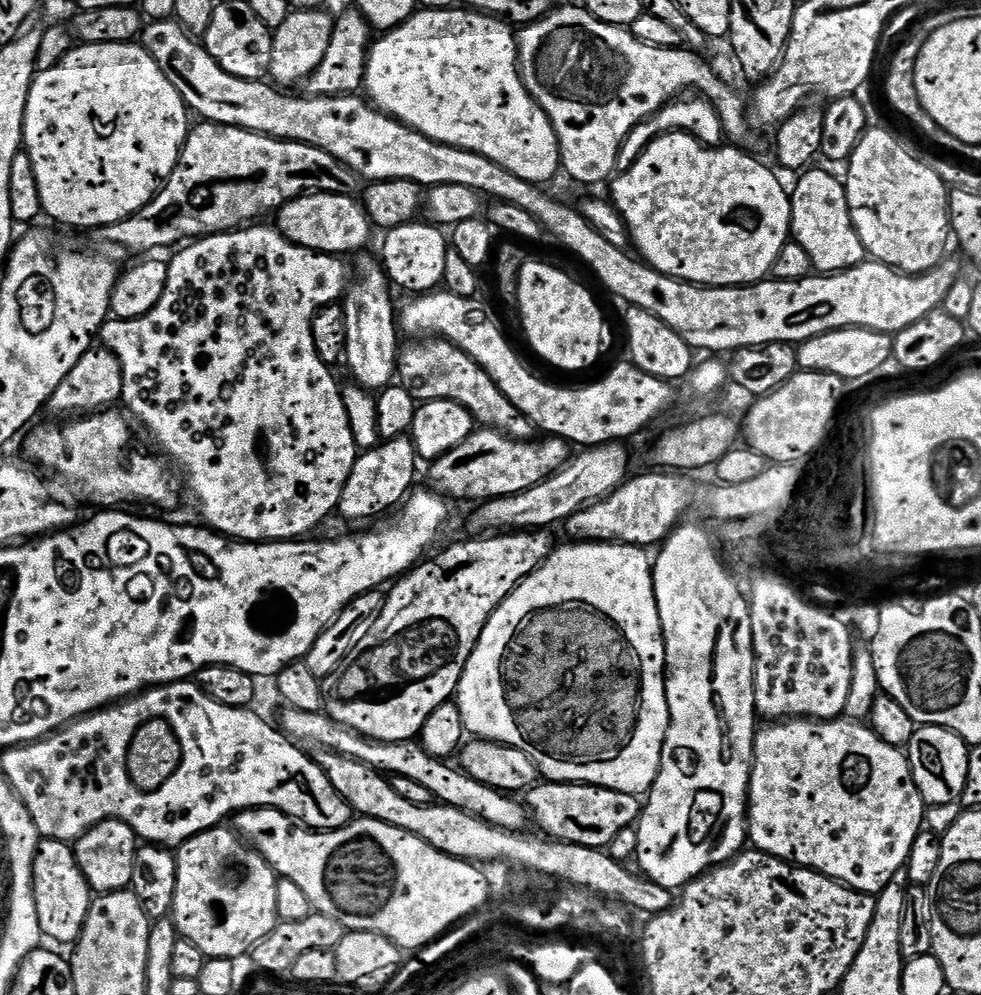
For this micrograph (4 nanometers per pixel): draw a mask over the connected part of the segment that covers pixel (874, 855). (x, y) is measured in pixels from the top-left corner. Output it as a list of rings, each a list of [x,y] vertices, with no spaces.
[[[849,718],[835,720],[786,720],[772,722],[761,727],[756,733],[756,745],[752,751],[752,777],[748,783],[748,840],[757,852],[765,852],[786,860],[790,864],[801,868],[811,868],[813,872],[820,872],[829,876],[831,880],[838,880],[853,888],[856,892],[878,894],[888,884],[897,879],[896,876],[904,868],[904,863],[912,856],[912,847],[920,836],[920,827],[924,824],[926,805],[922,794],[918,794],[918,786],[914,786],[914,774],[910,770],[908,754],[904,748],[890,746],[890,742],[882,742],[878,734],[867,723],[855,724]]]

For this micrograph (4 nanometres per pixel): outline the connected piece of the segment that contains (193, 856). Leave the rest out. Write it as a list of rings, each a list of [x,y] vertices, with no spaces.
[[[231,827],[200,832],[179,845],[175,858],[177,888],[170,919],[177,933],[194,942],[205,958],[239,961],[239,956],[247,957],[281,923],[276,872]]]

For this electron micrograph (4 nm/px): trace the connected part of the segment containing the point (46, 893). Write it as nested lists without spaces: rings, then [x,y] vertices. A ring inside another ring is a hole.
[[[41,839],[34,864],[34,894],[41,933],[62,944],[74,944],[84,929],[92,891],[81,874],[75,849],[62,840]]]

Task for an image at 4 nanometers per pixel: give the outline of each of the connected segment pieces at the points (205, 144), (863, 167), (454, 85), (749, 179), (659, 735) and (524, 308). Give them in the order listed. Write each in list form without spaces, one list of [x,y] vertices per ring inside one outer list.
[[[200,122],[197,128],[195,125],[189,131],[182,146],[182,154],[170,178],[165,180],[164,187],[152,197],[152,201],[122,222],[95,229],[94,236],[112,248],[120,247],[128,252],[144,252],[140,254],[156,254],[159,253],[156,252],[159,248],[175,249],[185,242],[195,242],[206,236],[214,236],[218,232],[239,230],[259,221],[256,219],[266,215],[267,212],[275,213],[299,196],[309,196],[312,192],[356,194],[361,188],[362,178],[357,172],[350,170],[350,166],[338,162],[334,154],[318,150],[318,146],[275,140],[273,136],[263,136],[238,126]]]
[[[872,126],[869,127],[864,137],[858,142],[858,146],[854,150],[852,157],[846,161],[846,168],[848,168],[848,176],[846,175],[846,179],[844,180],[844,189],[846,190],[846,198],[848,199],[850,218],[858,230],[858,238],[862,238],[862,246],[864,247],[865,253],[867,253],[875,263],[890,266],[896,272],[905,272],[911,276],[920,276],[923,272],[934,270],[944,259],[946,259],[947,252],[944,251],[948,248],[948,240],[950,244],[950,229],[952,226],[952,218],[948,210],[950,188],[949,185],[944,185],[943,178],[940,177],[930,165],[923,164],[910,149],[903,148],[903,146],[900,145],[898,137],[891,136],[884,128]]]
[[[464,6],[417,11],[408,21],[402,22],[397,28],[385,31],[373,43],[371,51],[368,52],[368,69],[364,75],[364,88],[366,89],[367,99],[375,107],[387,116],[393,116],[395,120],[402,121],[406,127],[422,133],[426,138],[439,144],[448,144],[450,147],[481,155],[482,158],[489,159],[490,162],[497,163],[498,166],[510,170],[510,174],[518,174],[518,178],[528,180],[532,184],[543,185],[544,180],[550,179],[556,171],[558,173],[561,171],[560,143],[556,137],[554,126],[548,115],[536,103],[536,99],[528,93],[528,87],[525,86],[524,79],[520,76],[517,33],[505,21],[496,16],[488,16],[485,12],[474,12]]]
[[[679,130],[663,132],[648,144],[647,150],[638,157],[634,166],[630,166],[630,170],[619,173],[611,181],[611,184],[613,183],[612,193],[610,193],[612,205],[616,207],[618,214],[626,222],[631,247],[638,253],[639,259],[670,278],[683,280],[685,284],[702,284],[706,288],[738,288],[746,284],[758,284],[771,273],[774,262],[778,262],[778,254],[782,254],[782,246],[790,243],[792,198],[789,189],[787,187],[784,189],[783,182],[762,161],[755,160],[750,153],[743,152],[744,150],[740,146],[709,148],[689,132]]]
[[[568,542],[565,548],[557,547],[540,567],[535,568],[535,570],[500,603],[498,610],[494,610],[494,614],[486,622],[486,626],[482,630],[482,634],[478,638],[478,642],[474,646],[470,658],[466,662],[466,670],[462,674],[454,697],[455,704],[460,707],[465,733],[471,734],[473,737],[481,740],[489,740],[494,743],[505,744],[511,748],[522,750],[522,754],[526,754],[534,762],[537,773],[539,773],[545,781],[553,784],[589,784],[590,786],[602,786],[606,790],[622,790],[622,794],[630,794],[631,796],[638,797],[643,797],[647,794],[649,790],[652,789],[653,782],[658,778],[658,770],[662,762],[662,746],[666,742],[666,734],[668,733],[668,699],[666,698],[666,686],[664,685],[666,650],[664,649],[662,626],[658,618],[658,602],[654,594],[654,578],[652,577],[654,560],[651,555],[648,557],[648,554],[645,549],[637,548],[634,544],[617,544],[615,542]]]
[[[525,259],[522,274],[518,278],[518,298],[520,320],[524,323],[524,336],[528,344],[548,364],[561,368],[564,372],[580,372],[588,368],[600,356],[600,347],[604,344],[604,316],[600,313],[600,304],[592,297],[592,292],[584,284],[579,284],[568,272],[555,268],[552,264],[543,264],[540,260]]]

